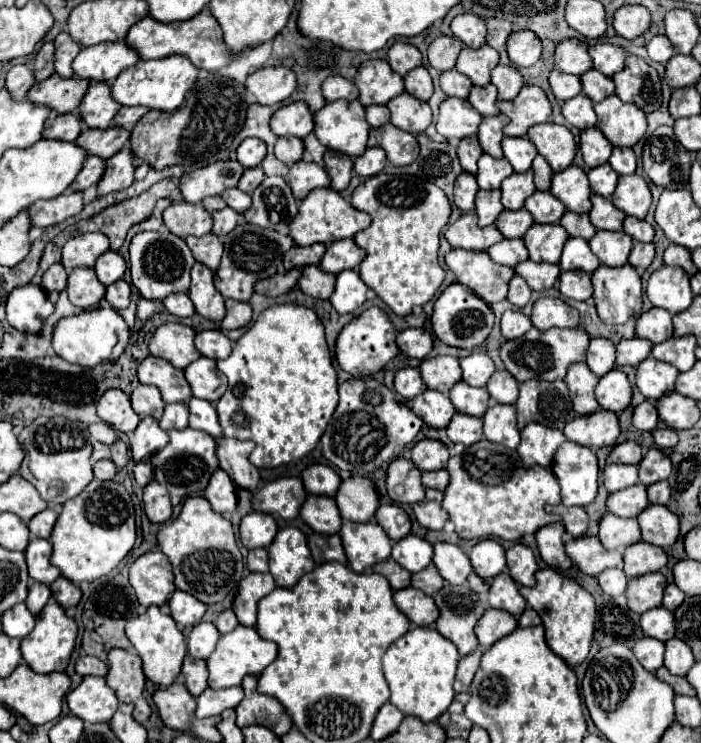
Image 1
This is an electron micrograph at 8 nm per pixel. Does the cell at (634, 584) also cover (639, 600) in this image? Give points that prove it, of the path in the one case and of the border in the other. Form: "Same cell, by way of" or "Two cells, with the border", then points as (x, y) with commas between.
Same cell, by way of (641, 592)

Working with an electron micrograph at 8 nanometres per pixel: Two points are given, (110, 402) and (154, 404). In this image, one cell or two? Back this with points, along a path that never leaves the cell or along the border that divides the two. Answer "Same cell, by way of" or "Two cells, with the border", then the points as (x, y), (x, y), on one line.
Two cells, with the border (130, 394), (130, 402), (133, 411), (140, 418)

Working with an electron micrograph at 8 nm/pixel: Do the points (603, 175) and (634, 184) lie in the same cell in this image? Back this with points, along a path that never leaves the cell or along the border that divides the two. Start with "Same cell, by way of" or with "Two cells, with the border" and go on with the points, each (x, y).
Two cells, with the border (611, 198), (613, 196), (613, 193), (615, 193), (615, 189), (617, 188), (617, 183), (620, 176)

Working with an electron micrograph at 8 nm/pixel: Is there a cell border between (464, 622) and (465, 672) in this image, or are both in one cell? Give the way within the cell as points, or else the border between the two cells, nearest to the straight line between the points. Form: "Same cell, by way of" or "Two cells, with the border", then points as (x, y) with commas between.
Two cells, with the border (460, 656), (469, 655), (469, 653), (476, 651), (478, 648), (481, 648)

